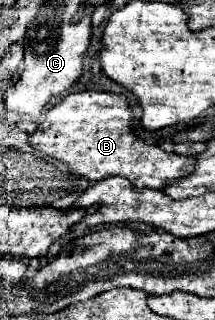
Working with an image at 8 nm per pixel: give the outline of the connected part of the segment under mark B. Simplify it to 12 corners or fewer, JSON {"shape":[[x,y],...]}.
{"shape":[[77,92],[29,142],[91,182],[195,170],[133,132],[123,94]]}

